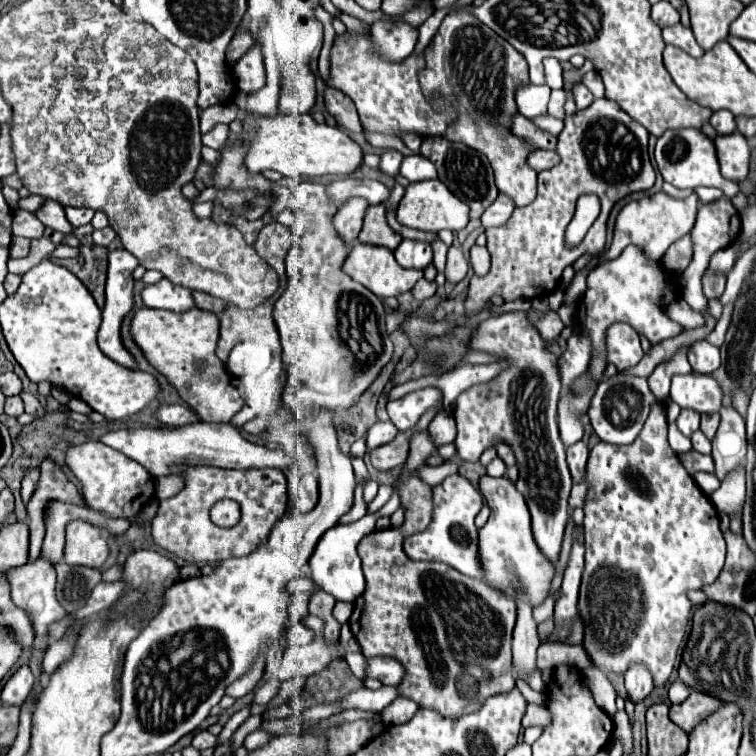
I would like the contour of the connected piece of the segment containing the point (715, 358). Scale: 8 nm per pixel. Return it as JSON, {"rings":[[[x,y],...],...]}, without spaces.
{"rings":[[[699,340],[689,350],[689,364],[693,372],[709,374],[719,366],[719,348],[711,346],[707,340]]]}

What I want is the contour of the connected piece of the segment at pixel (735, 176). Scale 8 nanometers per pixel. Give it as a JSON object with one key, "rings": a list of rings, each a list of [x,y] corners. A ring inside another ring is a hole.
{"rings":[[[735,130],[727,136],[717,136],[713,142],[715,142],[721,174],[733,182],[745,180],[749,172],[749,144],[745,136],[741,136]]]}

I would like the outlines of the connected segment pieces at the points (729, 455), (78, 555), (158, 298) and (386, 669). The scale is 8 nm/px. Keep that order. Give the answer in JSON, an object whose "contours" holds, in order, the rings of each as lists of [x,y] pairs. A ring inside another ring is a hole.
{"contours":[[[[721,408],[721,424],[713,442],[715,476],[723,480],[727,472],[737,468],[745,460],[747,440],[745,440],[745,420],[733,408]]],[[[73,520],[67,524],[65,554],[63,554],[63,560],[67,564],[101,568],[107,556],[109,556],[109,546],[101,528],[83,520]]],[[[161,280],[155,286],[145,286],[141,298],[145,308],[155,308],[155,310],[187,312],[195,306],[191,290],[183,286],[175,286],[169,280]]],[[[383,656],[369,658],[367,676],[377,678],[389,686],[399,686],[405,678],[405,668],[395,658],[383,658]]]]}

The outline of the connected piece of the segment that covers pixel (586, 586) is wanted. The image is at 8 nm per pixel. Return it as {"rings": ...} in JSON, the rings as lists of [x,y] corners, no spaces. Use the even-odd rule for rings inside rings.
{"rings":[[[657,402],[657,404],[653,404],[651,414],[649,414],[645,426],[641,428],[639,436],[633,440],[633,444],[615,446],[615,444],[599,442],[589,452],[585,478],[583,478],[587,482],[587,494],[585,494],[585,504],[583,504],[583,512],[585,512],[583,528],[585,528],[587,552],[585,552],[585,570],[583,570],[581,590],[579,590],[579,604],[577,604],[579,616],[585,626],[583,648],[591,660],[591,664],[603,672],[613,672],[613,674],[625,674],[633,664],[643,664],[651,672],[655,686],[663,686],[667,682],[667,678],[671,676],[671,672],[675,668],[677,650],[679,650],[681,642],[689,636],[689,620],[693,616],[693,604],[687,598],[687,590],[699,590],[705,584],[713,584],[725,564],[725,540],[719,530],[717,508],[713,508],[713,504],[709,504],[709,498],[699,490],[699,486],[693,482],[693,478],[681,466],[677,454],[671,450],[671,446],[667,442],[667,416],[665,414],[667,414],[665,406],[661,402]]]}

